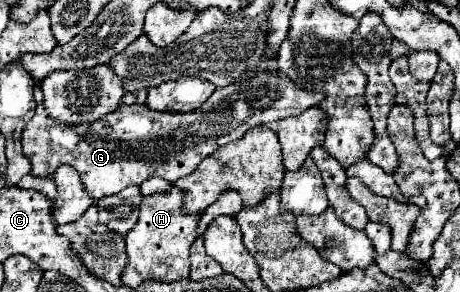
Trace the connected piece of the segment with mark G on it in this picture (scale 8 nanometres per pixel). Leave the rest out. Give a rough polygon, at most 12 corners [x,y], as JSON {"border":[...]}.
{"border":[[252,75],[178,115],[120,105],[70,127],[38,105],[22,131],[34,177],[70,165],[90,197],[202,159],[320,105],[286,75]]}

